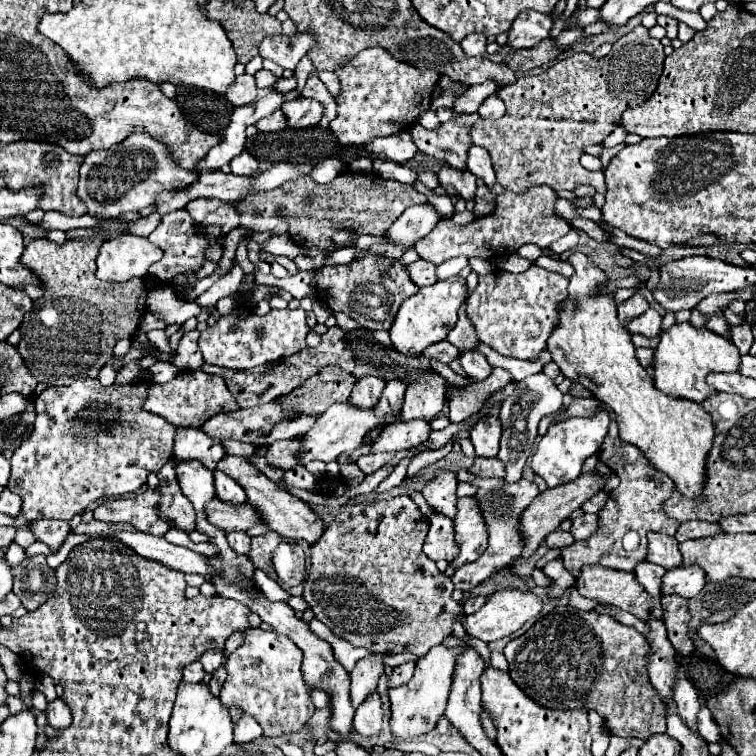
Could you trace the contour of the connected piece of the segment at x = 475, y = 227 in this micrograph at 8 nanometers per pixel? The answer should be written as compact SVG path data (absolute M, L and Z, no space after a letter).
M535 186L525 194L505 192L497 196L495 210L491 214L483 218L475 218L471 224L461 226L461 224L455 224L451 218L443 218L443 222L439 222L439 226L435 226L431 234L427 234L423 240L415 244L415 252L419 254L421 260L433 262L437 266L455 256L501 258L505 254L517 252L525 244L535 244L541 250L545 250L571 230L565 220L555 216L553 212L555 200L557 200L557 194L549 186Z

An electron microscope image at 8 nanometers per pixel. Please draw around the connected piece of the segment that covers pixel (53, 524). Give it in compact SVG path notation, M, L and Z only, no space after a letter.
M39 520L27 524L29 530L35 536L35 542L43 542L51 548L51 552L57 552L65 536L69 534L69 522L65 520Z

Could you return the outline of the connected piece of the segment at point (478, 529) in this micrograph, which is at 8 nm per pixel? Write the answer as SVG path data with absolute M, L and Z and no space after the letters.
M463 496L457 504L455 522L455 542L459 546L459 556L451 562L453 568L477 560L487 550L487 526L483 514L479 514L479 502L475 496Z

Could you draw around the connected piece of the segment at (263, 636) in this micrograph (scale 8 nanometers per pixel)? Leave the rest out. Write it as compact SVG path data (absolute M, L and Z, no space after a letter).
M251 628L245 632L245 642L227 660L227 680L219 700L229 708L237 706L253 716L265 736L287 736L305 728L315 708L309 698L309 688L301 676L301 650L285 636L273 630Z

